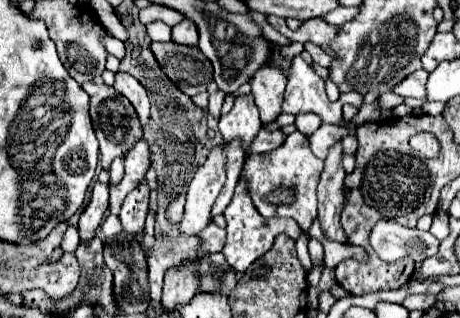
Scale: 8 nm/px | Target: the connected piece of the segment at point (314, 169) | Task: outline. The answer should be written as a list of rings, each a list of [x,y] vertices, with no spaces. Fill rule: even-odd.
[[[296,130],[286,138],[286,142],[280,148],[272,152],[264,152],[260,156],[248,156],[242,168],[242,178],[248,180],[250,196],[262,216],[266,218],[268,216],[288,216],[288,218],[294,218],[302,230],[308,230],[312,220],[316,218],[316,186],[318,186],[322,168],[324,164],[312,154],[308,138]],[[278,188],[294,188],[294,202],[292,204],[266,202],[266,196]]]

